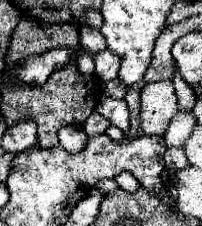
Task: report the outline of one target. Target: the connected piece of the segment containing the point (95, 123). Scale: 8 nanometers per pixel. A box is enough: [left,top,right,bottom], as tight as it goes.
[84,113,110,137]

